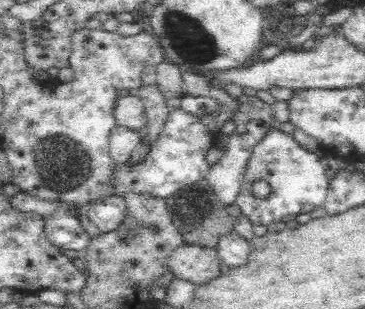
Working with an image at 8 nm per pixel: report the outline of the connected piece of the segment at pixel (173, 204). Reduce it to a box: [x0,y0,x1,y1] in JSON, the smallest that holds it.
[165,179,234,248]

